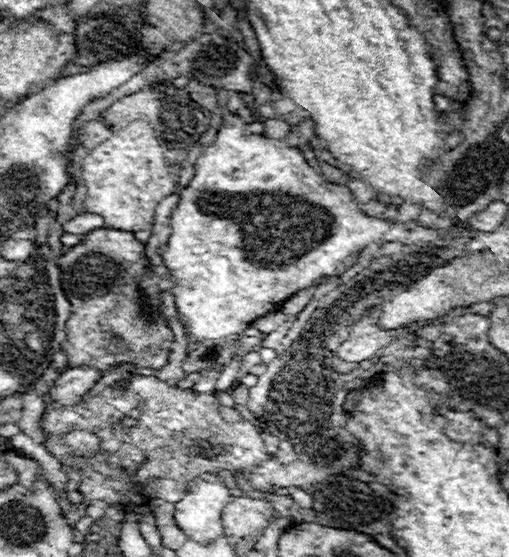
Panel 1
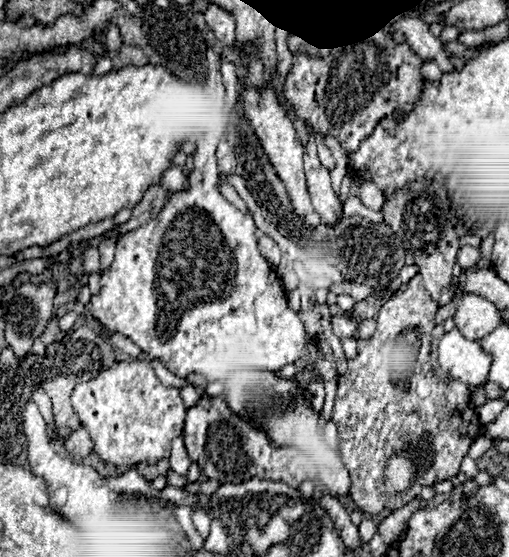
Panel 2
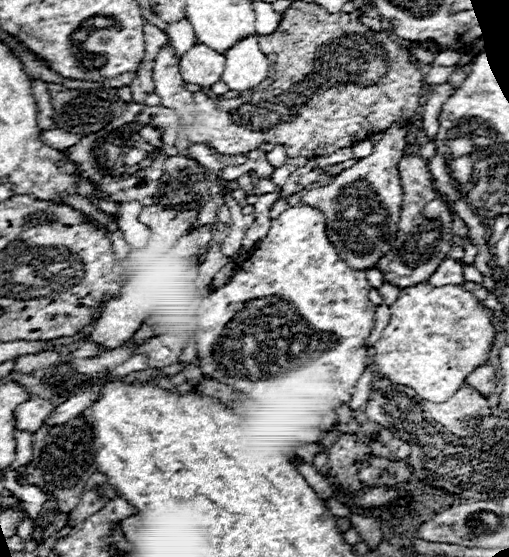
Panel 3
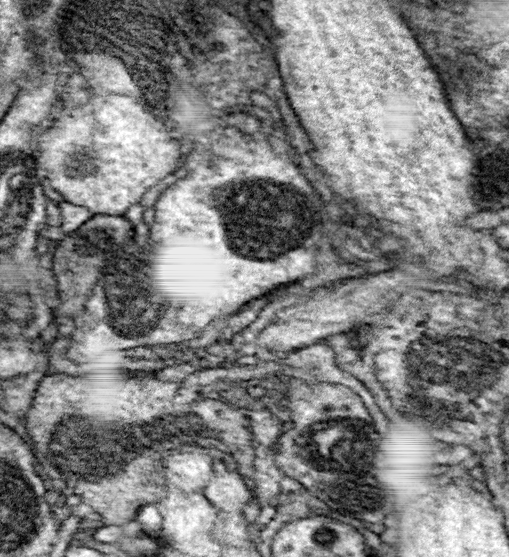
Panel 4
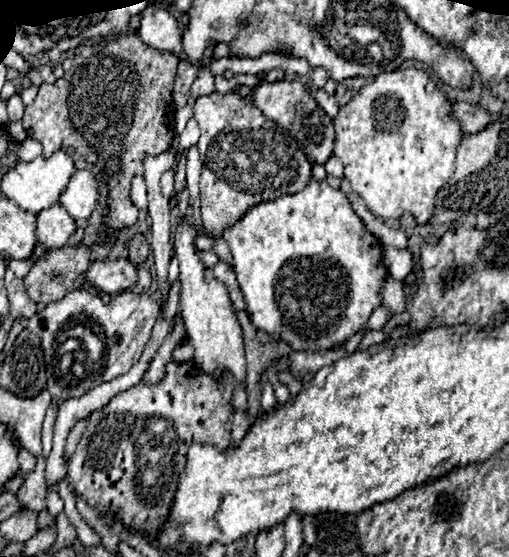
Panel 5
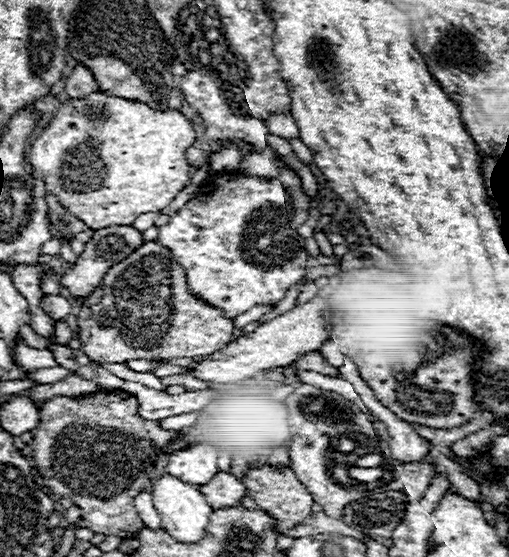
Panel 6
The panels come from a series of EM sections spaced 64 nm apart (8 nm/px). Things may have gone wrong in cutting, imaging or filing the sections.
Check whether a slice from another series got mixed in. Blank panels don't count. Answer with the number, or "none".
none

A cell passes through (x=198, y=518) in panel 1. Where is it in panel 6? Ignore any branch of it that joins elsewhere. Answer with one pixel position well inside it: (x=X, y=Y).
(x=197, y=466)

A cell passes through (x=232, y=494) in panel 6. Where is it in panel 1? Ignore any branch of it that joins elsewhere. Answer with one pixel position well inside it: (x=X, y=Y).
(x=244, y=521)

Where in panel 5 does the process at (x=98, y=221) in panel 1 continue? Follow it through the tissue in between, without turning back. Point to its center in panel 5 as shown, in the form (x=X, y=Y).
(x=328, y=103)

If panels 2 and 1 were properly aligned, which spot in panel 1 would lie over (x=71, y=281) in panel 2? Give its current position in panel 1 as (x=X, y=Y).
(x=252, y=107)

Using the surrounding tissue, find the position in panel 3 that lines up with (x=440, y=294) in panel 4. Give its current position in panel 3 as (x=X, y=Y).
(x=76, y=330)

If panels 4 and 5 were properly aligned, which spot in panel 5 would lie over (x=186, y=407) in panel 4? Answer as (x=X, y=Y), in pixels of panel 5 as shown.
(x=133, y=198)

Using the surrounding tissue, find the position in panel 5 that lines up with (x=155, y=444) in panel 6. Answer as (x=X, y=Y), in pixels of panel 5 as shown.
(x=115, y=158)

